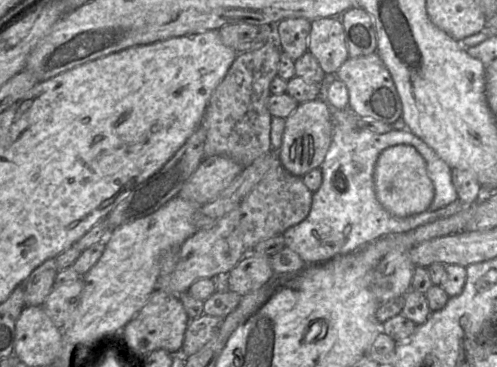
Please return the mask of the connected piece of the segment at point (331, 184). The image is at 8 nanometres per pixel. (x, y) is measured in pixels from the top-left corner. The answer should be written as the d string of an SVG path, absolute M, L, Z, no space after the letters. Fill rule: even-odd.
M402 116L391 126L389 132L376 134L361 129L344 132L338 124L333 125L331 144L319 167L322 183L312 195L310 212L302 222L282 234L286 247L296 252L307 264L322 263L355 252L381 237L409 232L421 225L450 217L467 207L458 199L450 166L423 140L405 130L406 124ZM401 144L413 146L423 157L427 175L433 182L435 191L427 211L403 218L396 217L383 208L377 199L373 178L380 153L386 148Z

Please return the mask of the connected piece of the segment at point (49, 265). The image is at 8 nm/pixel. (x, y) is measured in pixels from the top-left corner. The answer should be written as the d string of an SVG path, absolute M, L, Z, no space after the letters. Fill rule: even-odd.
M55 258L44 261L35 268L21 285L25 306L42 306L54 287L57 274Z

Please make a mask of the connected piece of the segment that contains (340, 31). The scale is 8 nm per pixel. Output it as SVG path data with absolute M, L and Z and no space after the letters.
M340 17L311 21L308 51L317 59L326 75L333 75L349 58L345 31Z

